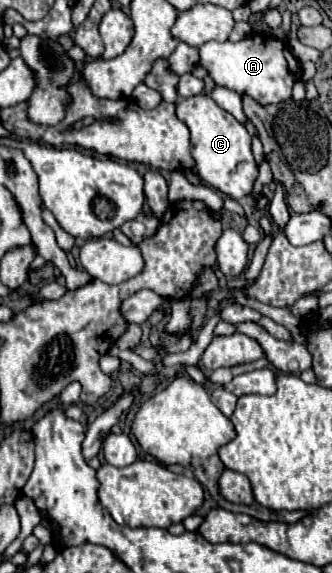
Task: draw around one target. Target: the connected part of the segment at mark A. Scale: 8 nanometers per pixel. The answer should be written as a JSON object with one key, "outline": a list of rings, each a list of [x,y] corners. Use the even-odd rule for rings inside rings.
{"outline":[[[250,34],[240,42],[208,42],[200,46],[200,66],[210,72],[218,86],[248,94],[262,106],[288,100],[294,82],[300,80],[300,64],[288,50],[288,44],[268,34]]]}

